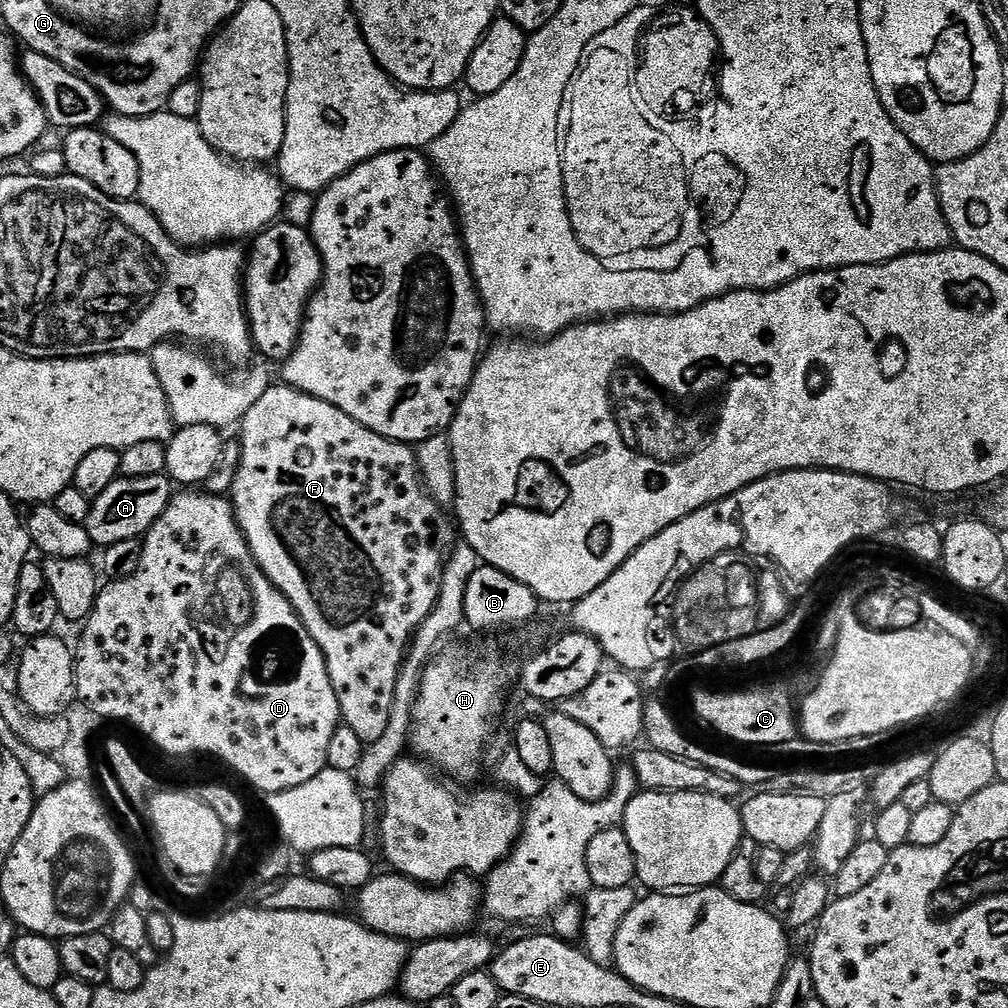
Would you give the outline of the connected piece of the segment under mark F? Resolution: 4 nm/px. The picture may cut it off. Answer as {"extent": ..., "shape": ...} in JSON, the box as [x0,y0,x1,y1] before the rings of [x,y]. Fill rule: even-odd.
{"extent":[230,382,458,746],"shape":[[[283,382],[273,383],[244,415],[243,428],[244,433],[239,433],[238,436],[241,444],[241,464],[238,466],[237,477],[234,478],[230,493],[232,507],[236,509],[236,521],[239,522],[242,534],[250,546],[252,557],[258,562],[266,578],[270,578],[272,585],[285,596],[290,606],[294,606],[310,638],[314,638],[314,642],[322,650],[330,682],[338,698],[342,723],[350,726],[350,730],[354,730],[354,734],[362,738],[365,746],[370,745],[382,737],[387,722],[390,721],[390,710],[395,700],[395,683],[398,682],[400,667],[403,666],[405,653],[413,642],[416,629],[431,617],[437,602],[440,601],[444,565],[458,540],[457,525],[453,517],[444,513],[447,511],[424,487],[416,453],[409,445],[382,438],[382,434],[374,434],[374,430],[362,426],[362,422],[354,422],[350,414],[342,414],[338,406],[330,406],[330,402],[322,402],[322,398],[314,398]]]}

